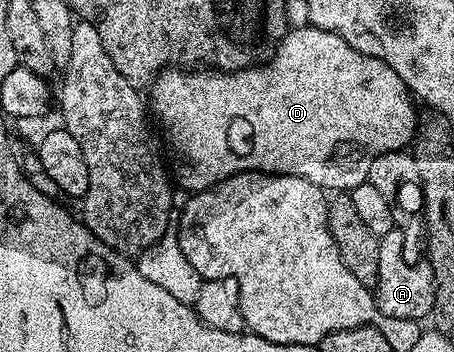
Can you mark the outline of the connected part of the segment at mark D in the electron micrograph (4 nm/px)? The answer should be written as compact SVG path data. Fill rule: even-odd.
M313 26L306 28L291 27L286 37L278 43L278 49L274 55L261 66L242 68L238 72L223 72L221 70L181 70L179 67L171 67L158 73L154 83L148 89L148 108L156 119L162 123L162 132L166 135L166 144L174 155L174 168L172 164L172 176L182 188L187 188L187 193L202 192L206 188L216 186L229 176L239 176L242 172L264 172L276 176L295 176L312 182L317 188L331 190L349 190L367 183L370 178L370 167L376 158L380 158L386 152L401 152L413 141L416 125L419 123L419 113L414 113L415 97L409 88L403 84L402 79L380 58L372 58L368 54L360 54L348 42L344 42L342 36L332 34L328 30L320 30Z

